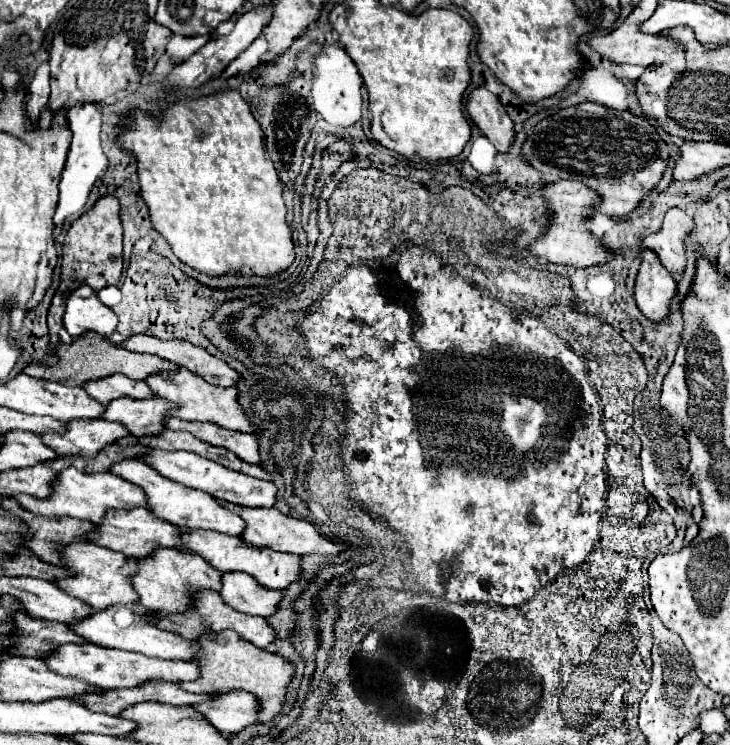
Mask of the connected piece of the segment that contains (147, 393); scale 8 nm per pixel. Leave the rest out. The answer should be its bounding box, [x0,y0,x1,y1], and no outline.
[84,376,156,406]

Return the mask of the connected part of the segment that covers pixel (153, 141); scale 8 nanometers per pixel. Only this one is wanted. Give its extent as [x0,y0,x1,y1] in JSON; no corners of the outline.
[118,90,296,278]

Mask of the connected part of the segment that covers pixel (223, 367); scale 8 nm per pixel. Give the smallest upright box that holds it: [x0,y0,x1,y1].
[120,336,242,386]

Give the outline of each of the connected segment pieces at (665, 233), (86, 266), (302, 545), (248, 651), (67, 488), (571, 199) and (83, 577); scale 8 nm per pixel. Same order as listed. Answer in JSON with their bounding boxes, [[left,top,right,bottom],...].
[[644,208,694,274],[48,196,122,350],[220,500,348,556],[180,630,296,722],[18,468,148,524],[530,180,612,268],[56,542,140,610]]

